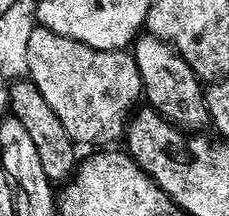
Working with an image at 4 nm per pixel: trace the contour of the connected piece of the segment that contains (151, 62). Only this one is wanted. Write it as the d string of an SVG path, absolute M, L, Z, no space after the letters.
M143 32L135 37L132 52L136 67L140 71L142 97L149 108L154 109L163 119L170 121L177 129L202 131L210 125L210 116L206 106L204 82L184 63L184 59L164 39Z

